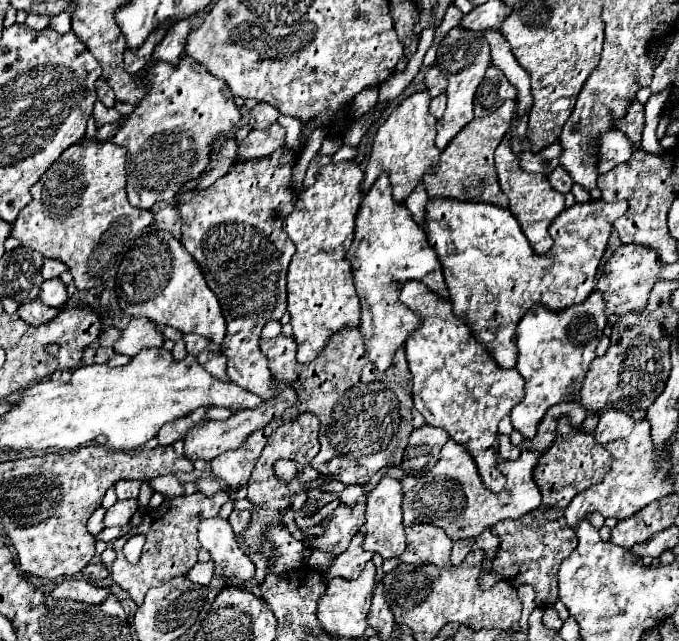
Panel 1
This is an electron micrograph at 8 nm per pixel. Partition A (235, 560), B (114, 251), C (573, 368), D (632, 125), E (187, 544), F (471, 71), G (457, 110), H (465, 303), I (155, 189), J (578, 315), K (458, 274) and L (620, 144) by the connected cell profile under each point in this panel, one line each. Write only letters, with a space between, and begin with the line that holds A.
A
B
C J
D
E
F G
H K
I
L

